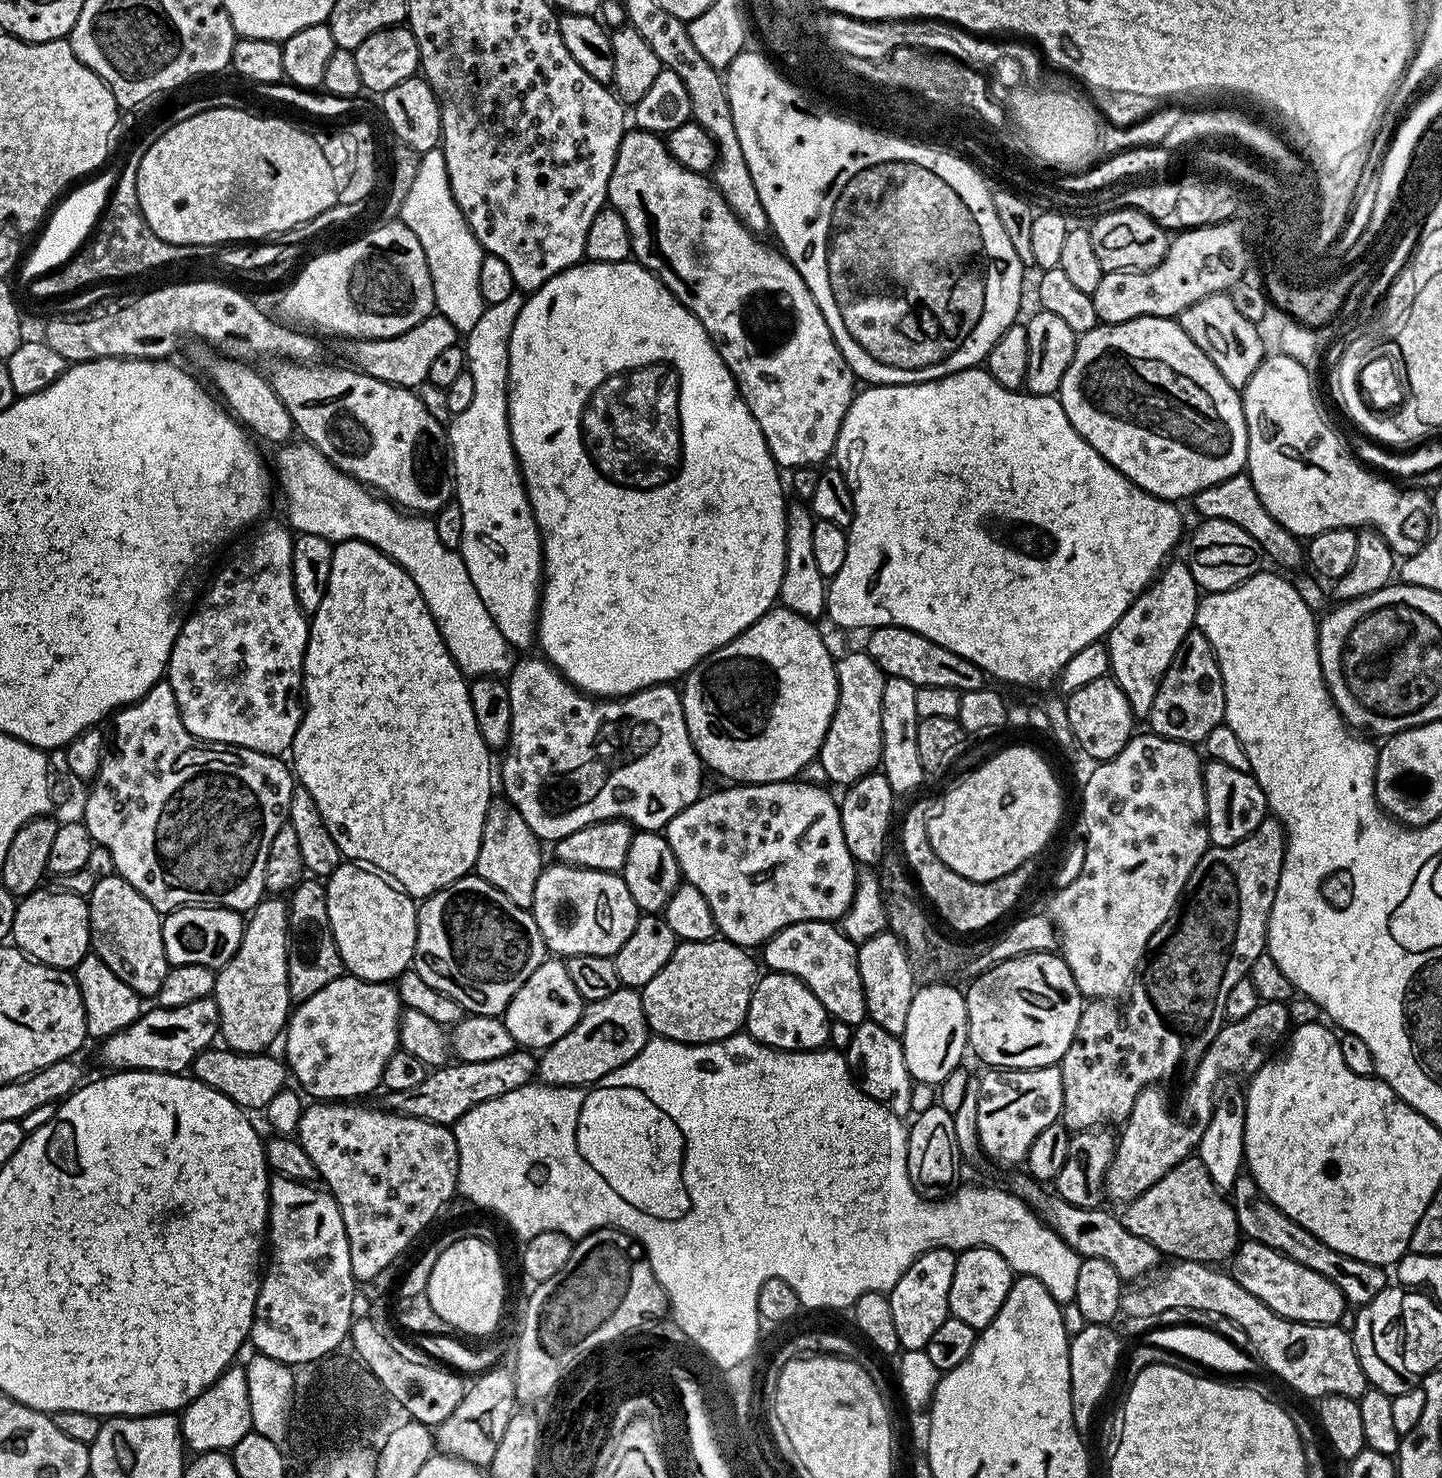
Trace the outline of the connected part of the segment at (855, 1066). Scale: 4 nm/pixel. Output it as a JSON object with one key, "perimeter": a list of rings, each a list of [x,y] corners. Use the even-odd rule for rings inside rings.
{"perimeter":[[[867,1019],[853,1027],[846,1055],[848,1069],[852,1071],[856,1085],[867,1096],[882,1102],[882,1106],[889,1108],[895,1116],[904,1118],[912,1112],[910,1090],[914,1081],[906,1066],[906,1054],[901,1037],[890,1034],[890,1030],[882,1030],[882,1026]]]}

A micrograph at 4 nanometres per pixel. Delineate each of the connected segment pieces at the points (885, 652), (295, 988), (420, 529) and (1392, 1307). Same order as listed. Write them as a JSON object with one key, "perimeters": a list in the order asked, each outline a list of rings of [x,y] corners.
{"perimeters":[[[[891,624],[885,628],[873,628],[867,636],[868,656],[874,658],[874,662],[884,672],[885,677],[906,678],[917,688],[950,686],[960,693],[985,687],[986,673],[978,665],[962,658],[962,654],[954,654],[954,650],[946,650],[946,646],[938,646],[933,640],[914,630],[906,630]]],[[[305,878],[292,889],[288,906],[288,994],[299,1002],[318,994],[326,982],[345,975],[346,969],[338,954],[334,934],[330,930],[330,914],[326,910],[326,887],[319,879]]],[[[289,442],[283,445],[283,447],[277,451],[280,453],[276,456],[276,468],[274,464],[274,472],[278,477],[278,492],[279,495],[280,492],[284,495],[284,512],[288,515],[289,520],[287,520],[287,523],[291,525],[297,533],[305,532],[306,534],[318,534],[318,538],[326,538],[333,542],[339,542],[341,540],[361,540],[372,548],[379,550],[384,556],[389,556],[392,561],[410,577],[414,582],[414,586],[418,586],[418,590],[422,594],[422,598],[426,602],[426,606],[430,610],[430,614],[434,618],[434,622],[442,634],[442,642],[446,642],[446,650],[450,654],[450,658],[454,658],[455,664],[459,666],[464,675],[470,678],[475,678],[477,676],[499,676],[502,678],[511,672],[516,661],[514,649],[511,644],[506,642],[506,638],[502,638],[502,630],[498,630],[498,626],[494,626],[494,618],[490,618],[490,610],[486,610],[486,605],[482,603],[482,598],[478,598],[478,590],[474,590],[474,582],[470,582],[470,574],[466,570],[464,560],[460,557],[459,551],[454,548],[447,548],[442,542],[442,538],[438,538],[435,519],[429,518],[424,514],[409,514],[407,511],[397,508],[392,501],[384,499],[383,495],[377,494],[373,489],[360,484],[355,478],[348,476],[345,472],[338,471],[337,468],[328,461],[326,454],[319,452],[313,444],[307,442],[299,442],[300,444],[296,443],[297,442]]],[[[1389,1286],[1382,1290],[1382,1294],[1370,1298],[1370,1302],[1359,1305],[1354,1330],[1351,1332],[1358,1362],[1362,1362],[1362,1370],[1366,1374],[1369,1385],[1393,1398],[1406,1395],[1415,1384],[1416,1387],[1418,1384],[1417,1376],[1408,1371],[1405,1360],[1402,1359],[1403,1334],[1400,1320],[1404,1293],[1403,1287]]]]}

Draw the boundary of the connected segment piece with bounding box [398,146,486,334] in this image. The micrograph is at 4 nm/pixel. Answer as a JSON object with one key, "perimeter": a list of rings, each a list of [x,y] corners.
{"perimeter":[[[437,146],[421,153],[418,172],[398,218],[402,224],[413,230],[426,253],[437,313],[446,317],[457,333],[467,334],[486,310],[482,292],[478,287],[481,262],[486,253],[474,238],[465,215],[454,201],[446,172],[445,154],[441,147]]]}

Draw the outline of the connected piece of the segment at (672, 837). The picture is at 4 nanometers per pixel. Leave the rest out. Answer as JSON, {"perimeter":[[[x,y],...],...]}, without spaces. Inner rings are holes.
{"perimeter":[[[783,780],[773,784],[740,784],[739,786],[724,786],[717,792],[701,795],[686,810],[674,814],[670,822],[663,828],[662,834],[670,842],[670,850],[674,850],[674,858],[678,858],[681,877],[687,883],[698,886],[702,898],[710,905],[710,914],[714,914],[716,931],[723,939],[745,950],[759,949],[774,934],[778,934],[786,926],[794,926],[803,920],[839,921],[848,912],[852,899],[856,893],[858,879],[858,865],[853,860],[850,850],[846,846],[846,838],[840,821],[840,805],[837,797],[831,796],[824,788],[816,784],[800,784],[796,780]]]}

